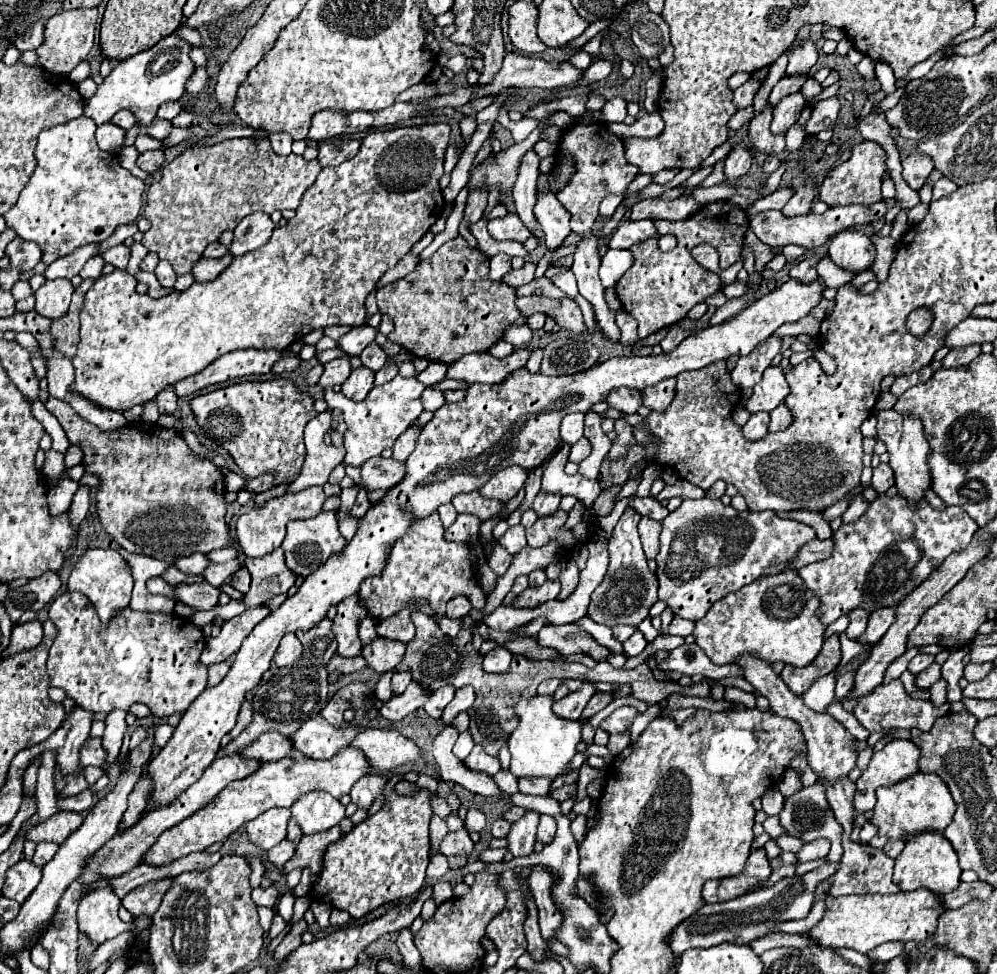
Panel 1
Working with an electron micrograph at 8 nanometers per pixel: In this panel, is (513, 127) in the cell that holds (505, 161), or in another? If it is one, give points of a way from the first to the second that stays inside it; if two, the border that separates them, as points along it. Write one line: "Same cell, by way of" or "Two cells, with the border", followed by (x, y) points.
Two cells, with the border (516, 144), (520, 144), (520, 142), (526, 140), (526, 138), (528, 138), (528, 136), (530, 136), (530, 134), (537, 127), (544, 123)

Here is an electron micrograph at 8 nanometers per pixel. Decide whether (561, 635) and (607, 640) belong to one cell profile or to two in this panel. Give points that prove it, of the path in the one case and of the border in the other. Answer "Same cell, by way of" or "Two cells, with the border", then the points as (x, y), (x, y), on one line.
Two cells, with the border (574, 623), (586, 632), (589, 632), (601, 646), (608, 648), (610, 653)

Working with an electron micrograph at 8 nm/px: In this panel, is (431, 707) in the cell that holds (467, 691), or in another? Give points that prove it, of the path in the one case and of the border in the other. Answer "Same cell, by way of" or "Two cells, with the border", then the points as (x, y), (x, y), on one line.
Two cells, with the border (441, 719), (444, 708), (446, 708), (446, 706), (454, 699), (455, 689)

